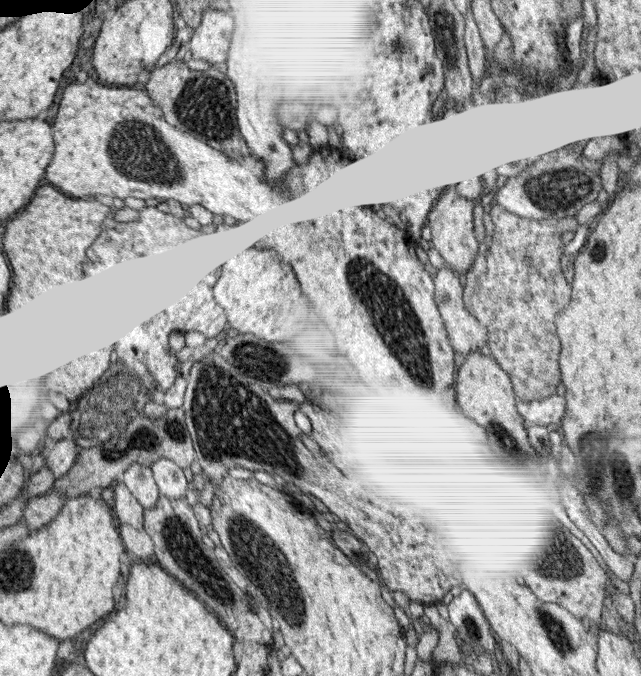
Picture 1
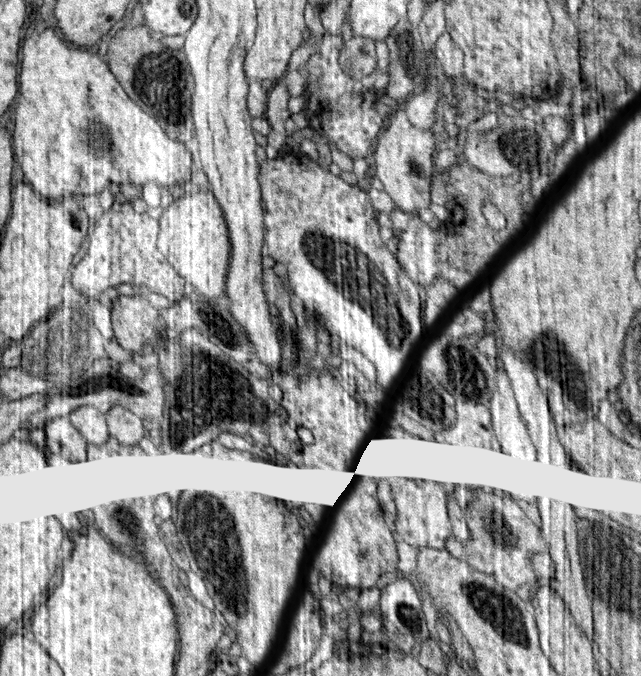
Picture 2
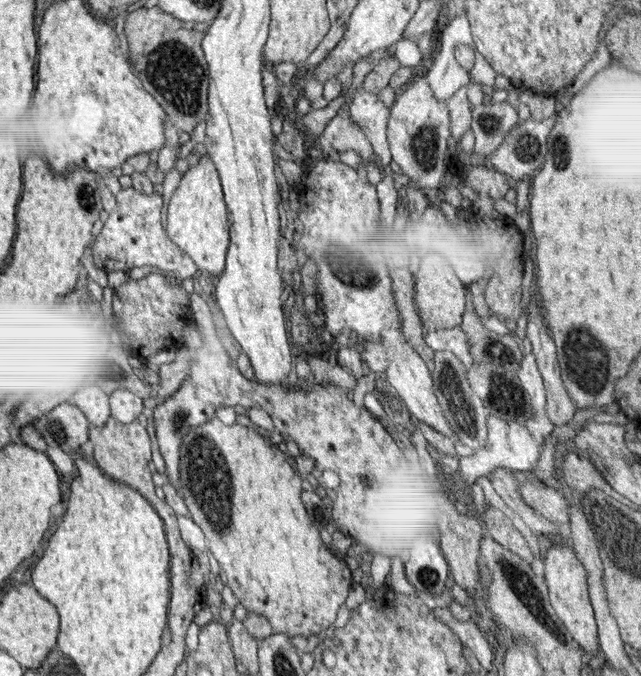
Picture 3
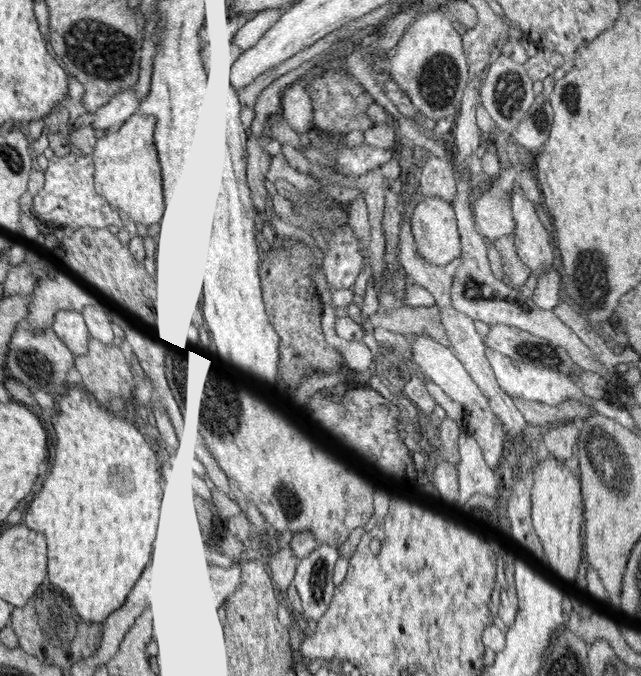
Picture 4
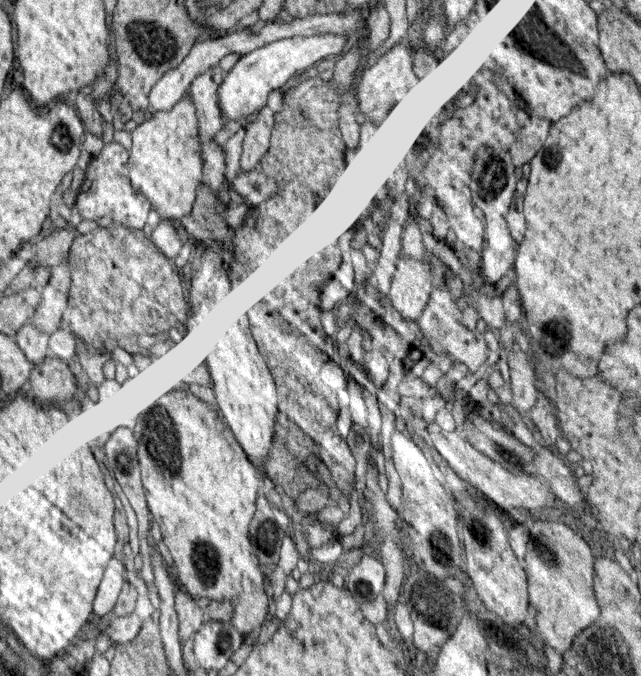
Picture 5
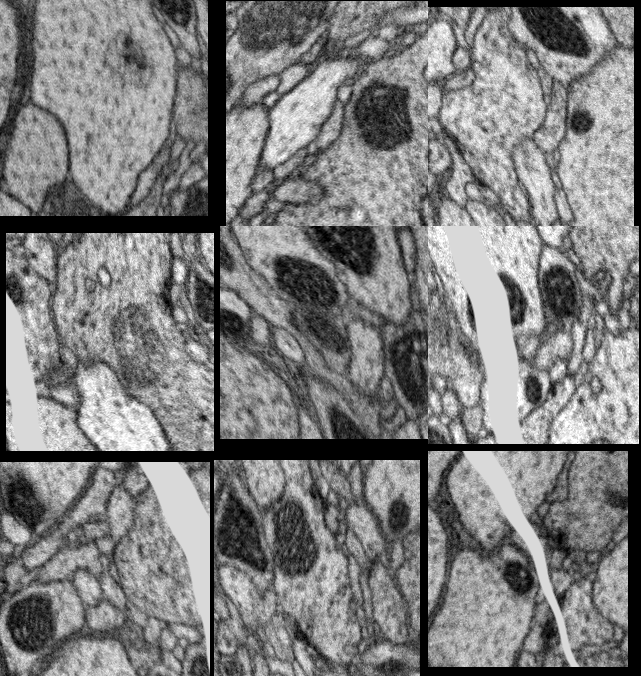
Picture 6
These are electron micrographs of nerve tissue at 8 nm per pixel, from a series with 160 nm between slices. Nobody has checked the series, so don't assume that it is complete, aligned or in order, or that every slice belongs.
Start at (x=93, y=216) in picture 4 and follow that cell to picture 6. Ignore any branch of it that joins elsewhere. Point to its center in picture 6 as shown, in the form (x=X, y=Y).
(x=578, y=625)

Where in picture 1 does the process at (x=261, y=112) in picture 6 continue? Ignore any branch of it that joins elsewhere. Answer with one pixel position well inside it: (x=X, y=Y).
(x=262, y=297)

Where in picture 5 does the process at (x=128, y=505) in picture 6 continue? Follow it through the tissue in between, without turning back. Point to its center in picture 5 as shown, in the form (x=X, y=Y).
(x=56, y=296)

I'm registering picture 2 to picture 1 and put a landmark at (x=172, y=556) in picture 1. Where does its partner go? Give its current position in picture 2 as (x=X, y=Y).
(x=111, y=537)

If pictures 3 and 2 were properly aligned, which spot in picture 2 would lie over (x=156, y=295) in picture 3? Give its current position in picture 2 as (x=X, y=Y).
(x=155, y=306)

